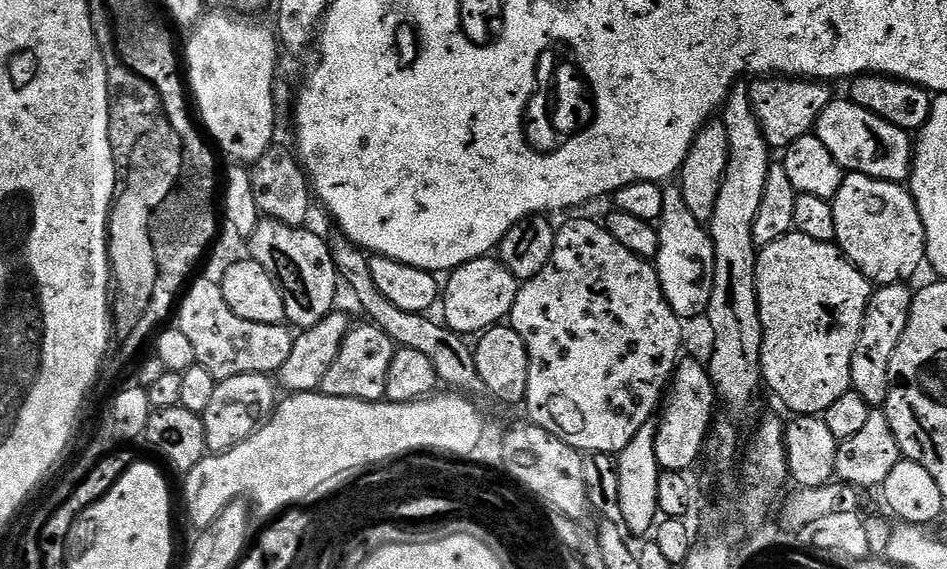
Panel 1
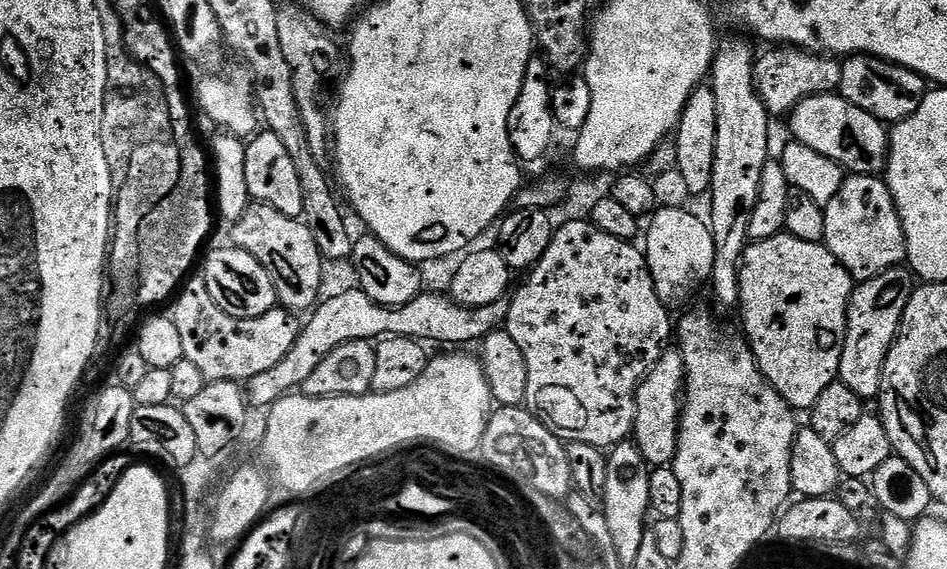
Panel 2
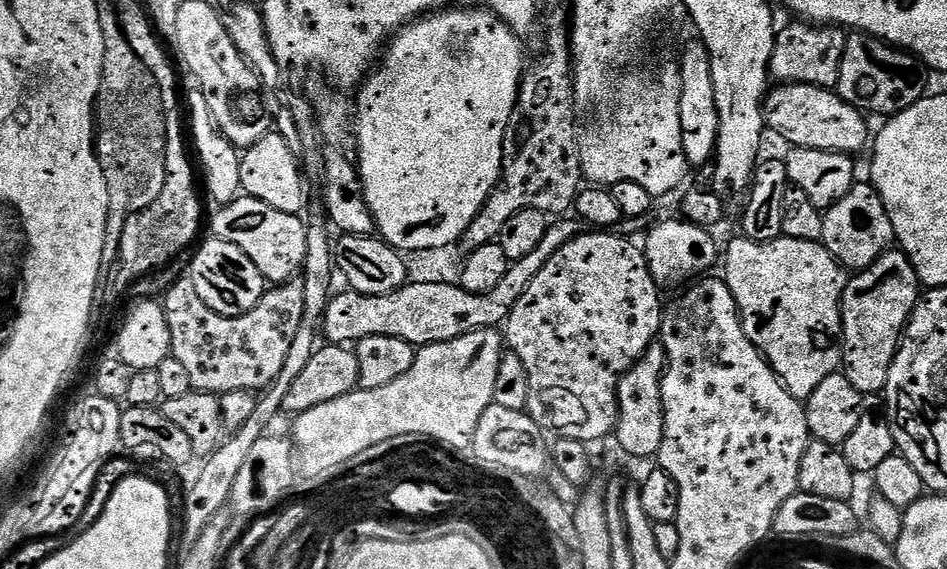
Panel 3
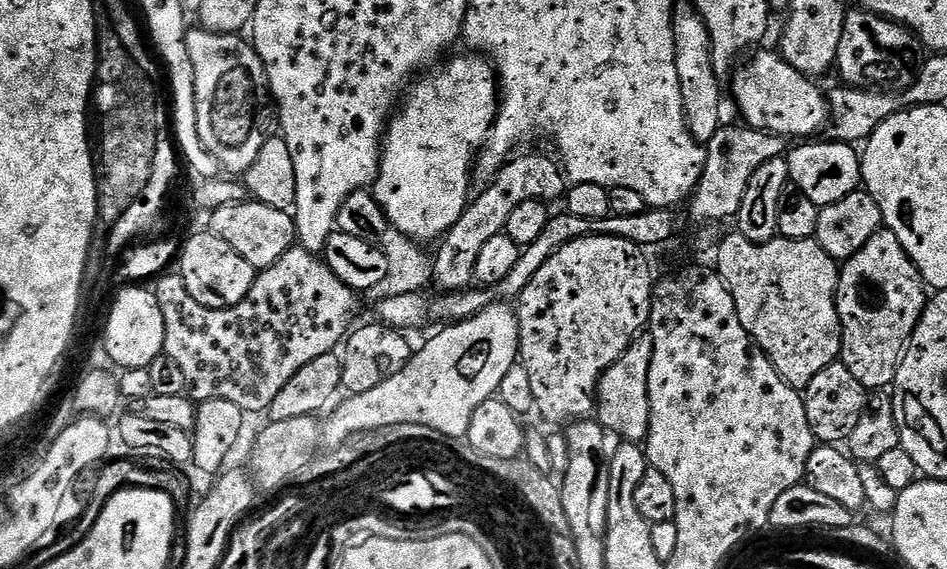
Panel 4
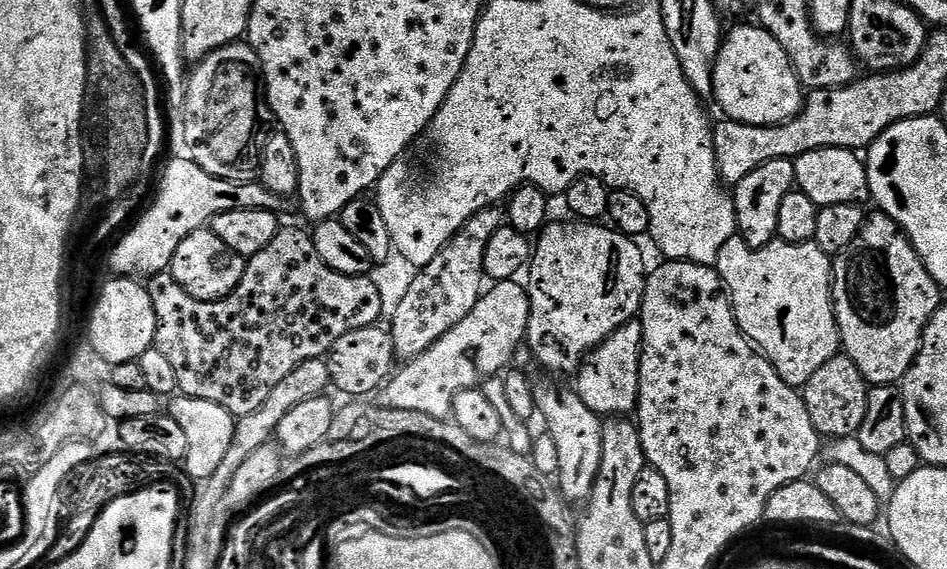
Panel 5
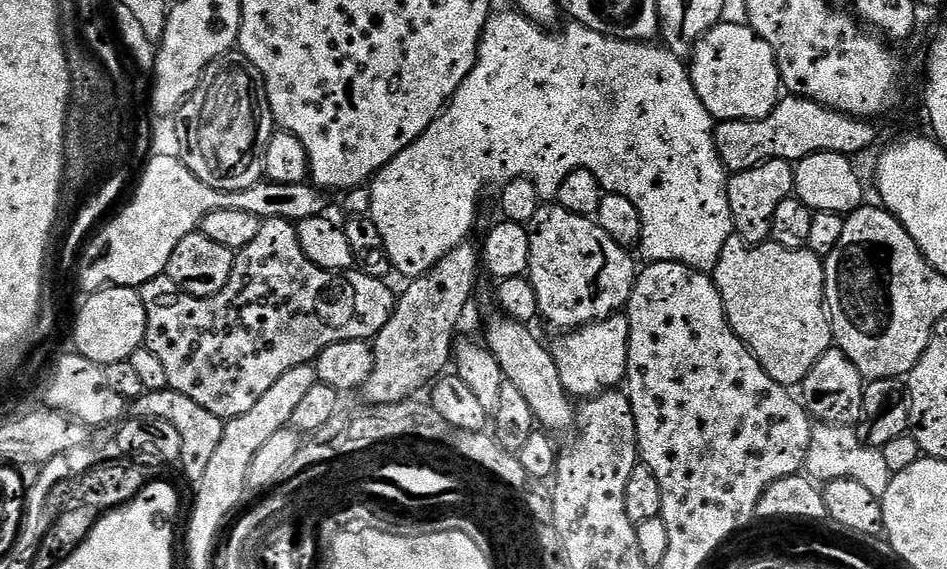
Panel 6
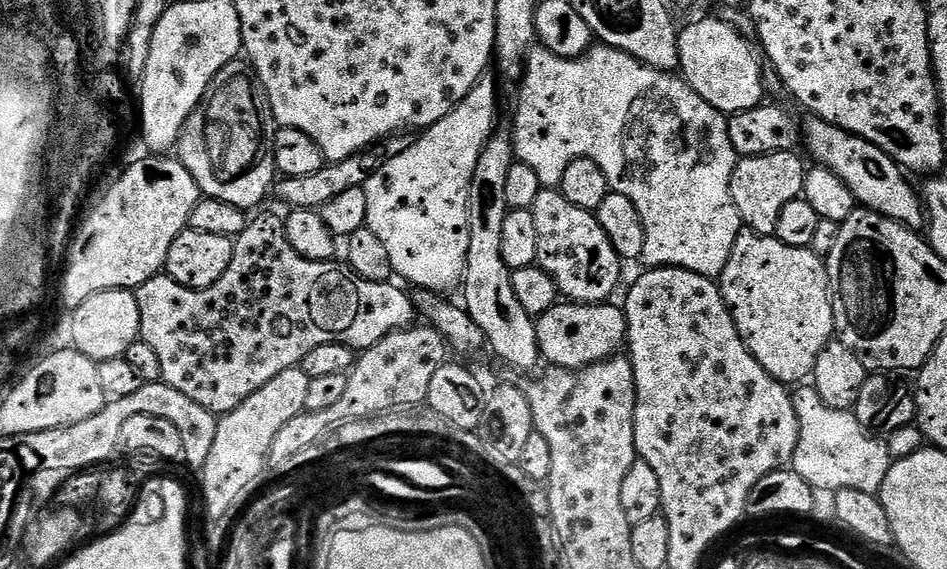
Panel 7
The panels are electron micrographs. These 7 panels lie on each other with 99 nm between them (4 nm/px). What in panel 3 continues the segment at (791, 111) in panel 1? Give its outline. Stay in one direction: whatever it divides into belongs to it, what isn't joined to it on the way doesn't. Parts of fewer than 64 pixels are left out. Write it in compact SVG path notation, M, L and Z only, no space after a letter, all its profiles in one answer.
M795 22L781 27L776 34L774 54L768 71L773 81L780 84L809 84L829 90L840 81L842 54L848 41L845 29L811 22Z

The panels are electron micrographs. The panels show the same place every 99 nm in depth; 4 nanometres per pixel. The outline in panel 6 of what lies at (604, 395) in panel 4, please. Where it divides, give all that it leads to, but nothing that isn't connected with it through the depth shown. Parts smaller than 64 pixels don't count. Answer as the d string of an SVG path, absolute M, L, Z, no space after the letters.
M627 315L607 316L605 320L596 320L593 324L565 331L561 336L564 337L556 345L551 345L550 351L569 396L591 398L602 392L619 389L625 383L630 346Z

